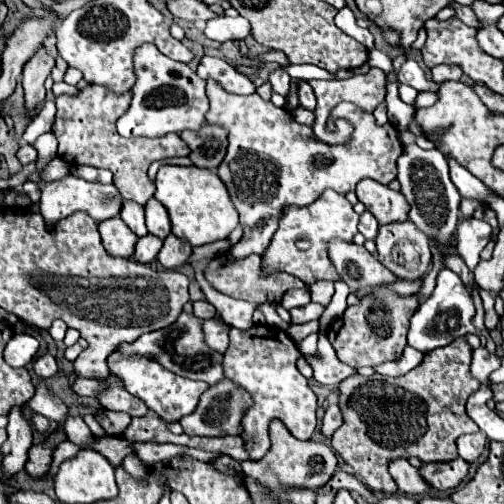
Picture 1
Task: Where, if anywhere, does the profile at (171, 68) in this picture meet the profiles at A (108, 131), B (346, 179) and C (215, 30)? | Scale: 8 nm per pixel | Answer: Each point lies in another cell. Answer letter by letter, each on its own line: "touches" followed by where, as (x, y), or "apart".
A: touches (137, 136)
B: touches (208, 101)
C: apart

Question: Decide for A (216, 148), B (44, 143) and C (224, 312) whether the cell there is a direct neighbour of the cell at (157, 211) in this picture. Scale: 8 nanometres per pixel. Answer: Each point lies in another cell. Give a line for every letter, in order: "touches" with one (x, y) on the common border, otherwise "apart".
A: apart
B: apart
C: apart

